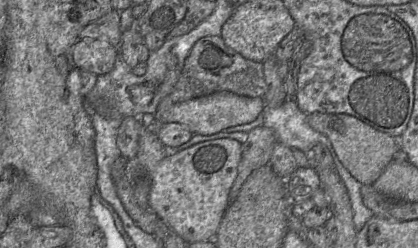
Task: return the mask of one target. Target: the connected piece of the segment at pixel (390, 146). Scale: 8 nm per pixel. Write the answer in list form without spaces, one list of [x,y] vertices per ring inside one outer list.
[[[315,112],[308,114],[309,125],[325,135],[344,168],[362,185],[372,185],[383,170],[393,161],[398,148],[398,139],[378,131],[360,119],[348,114],[327,114]]]

